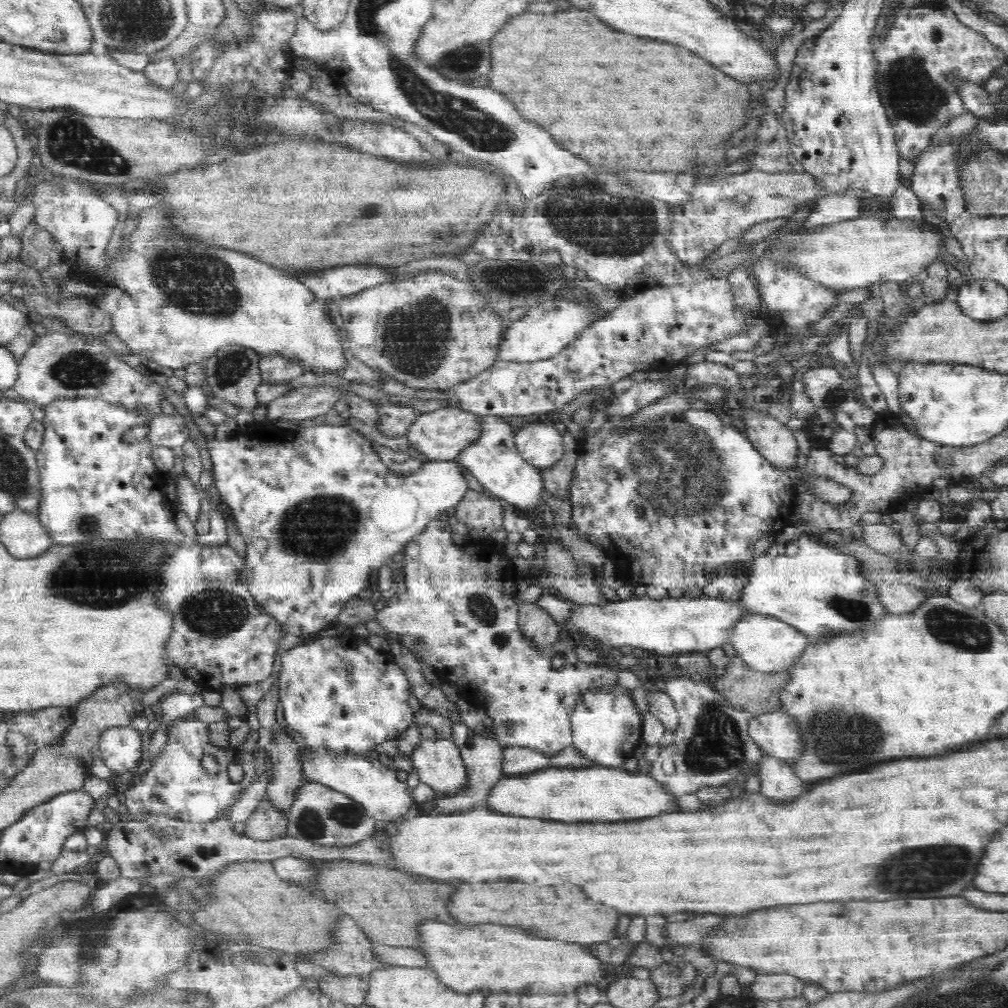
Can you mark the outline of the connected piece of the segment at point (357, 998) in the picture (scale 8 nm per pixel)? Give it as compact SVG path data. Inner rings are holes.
M329 974L319 980L319 989L328 996L355 1007L365 1002L370 990L368 975Z

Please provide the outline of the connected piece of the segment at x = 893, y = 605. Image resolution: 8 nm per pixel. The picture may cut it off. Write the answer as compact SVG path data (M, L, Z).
M880 584L880 599L888 606L888 613L894 615L908 614L920 609L929 598L926 593L910 588L906 584Z

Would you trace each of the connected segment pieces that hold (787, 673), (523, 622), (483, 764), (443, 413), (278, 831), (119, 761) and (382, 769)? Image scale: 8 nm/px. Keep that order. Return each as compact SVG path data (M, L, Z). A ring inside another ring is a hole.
M736 657L728 663L722 680L713 682L713 685L738 708L745 708L758 714L771 713L782 708L781 692L791 682L792 677L791 668L780 670L780 672L760 672L754 670L743 658Z
M522 602L518 607L519 628L528 638L542 647L556 642L561 627L544 608L534 602Z
M472 729L468 730L468 738L466 743L459 747L461 757L465 762L471 786L463 793L453 797L438 798L435 806L435 812L452 812L456 810L472 809L476 801L487 800L491 790L496 783L504 778L502 774L502 750L498 741L493 736L487 738L482 733L476 733Z
M448 405L432 412L422 413L407 430L406 435L410 446L420 450L430 460L455 460L463 450L480 440L486 417L461 406Z
M265 795L245 821L243 834L259 841L277 839L287 835L288 823L288 812L280 810Z
M112 726L100 734L99 755L117 774L138 768L145 752L146 735L129 726Z
M304 748L303 750L303 773L305 774L305 781L319 782L326 786L331 786L344 794L350 796L364 806L367 813L377 822L386 820L386 822L392 822L392 820L398 820L402 816L408 814L410 806L415 804L410 788L408 784L398 779L396 770L391 767L387 767L380 763L378 759L373 759L369 756L334 756L332 753L316 753L310 752Z

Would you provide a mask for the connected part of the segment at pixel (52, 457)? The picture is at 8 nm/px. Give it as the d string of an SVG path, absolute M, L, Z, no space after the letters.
M66 399L56 401L43 409L45 410L45 417L42 420L45 426L45 437L42 446L37 449L37 459L41 476L41 498L37 515L44 530L52 537L54 543L74 544L74 542L96 540L96 538L132 538L132 536L140 536L141 534L142 536L151 536L152 538L169 538L178 547L182 545L182 533L168 519L166 503L164 503L162 491L160 491L162 489L162 482L158 482L160 480L158 478L158 470L154 467L153 461L150 458L152 446L142 442L124 443L121 438L123 432L129 428L147 424L151 419L150 416L128 412L121 406L108 404L108 400L102 401L100 399Z

